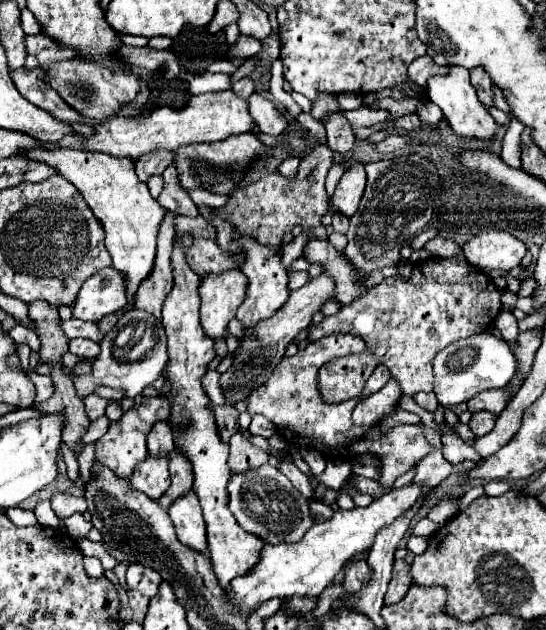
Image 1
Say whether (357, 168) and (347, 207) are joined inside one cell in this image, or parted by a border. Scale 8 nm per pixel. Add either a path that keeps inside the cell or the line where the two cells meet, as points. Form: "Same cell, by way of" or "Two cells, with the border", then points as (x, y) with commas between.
Same cell, by way of (351, 188)

